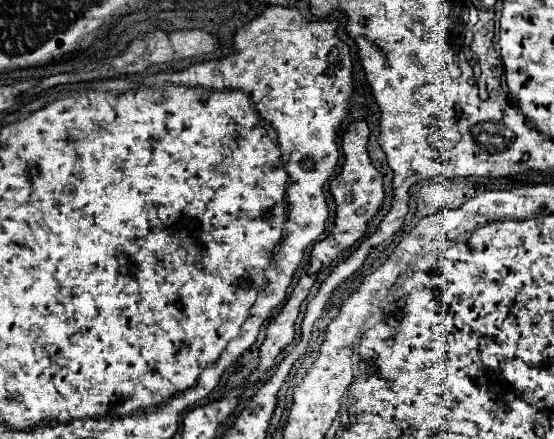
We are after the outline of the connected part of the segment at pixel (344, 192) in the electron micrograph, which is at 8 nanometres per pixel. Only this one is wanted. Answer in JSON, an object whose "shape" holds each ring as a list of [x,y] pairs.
{"shape":[[[351,122],[341,138],[341,146],[345,152],[345,160],[341,166],[341,172],[337,174],[337,178],[331,182],[329,192],[335,198],[337,204],[337,212],[335,212],[335,228],[329,232],[327,238],[323,238],[320,242],[314,244],[312,249],[312,257],[319,257],[323,267],[328,267],[345,248],[353,246],[367,228],[367,222],[373,218],[373,214],[381,208],[383,202],[383,178],[379,174],[377,168],[373,168],[369,154],[367,154],[367,136],[369,136],[369,128],[365,126],[365,122]]]}

